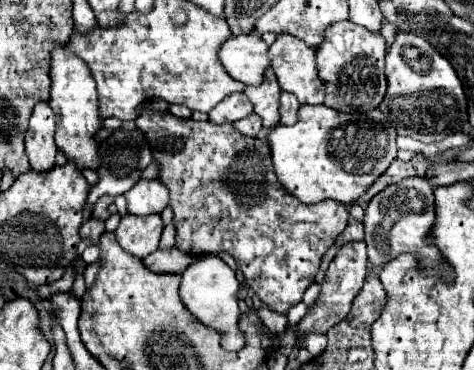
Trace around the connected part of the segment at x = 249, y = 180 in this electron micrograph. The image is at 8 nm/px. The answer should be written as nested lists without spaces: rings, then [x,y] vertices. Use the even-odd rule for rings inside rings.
[[[142,110],[134,122],[142,132],[146,132],[146,136],[150,136],[154,160],[162,166],[160,178],[170,190],[170,206],[174,210],[176,246],[192,256],[228,252],[244,272],[246,284],[252,286],[256,296],[278,314],[286,314],[294,304],[298,304],[304,290],[314,282],[324,252],[346,228],[346,206],[334,200],[322,200],[318,204],[302,204],[294,200],[276,182],[266,140],[242,136],[230,124],[212,124],[210,120],[196,122],[192,118],[184,120],[170,112],[148,110]]]

